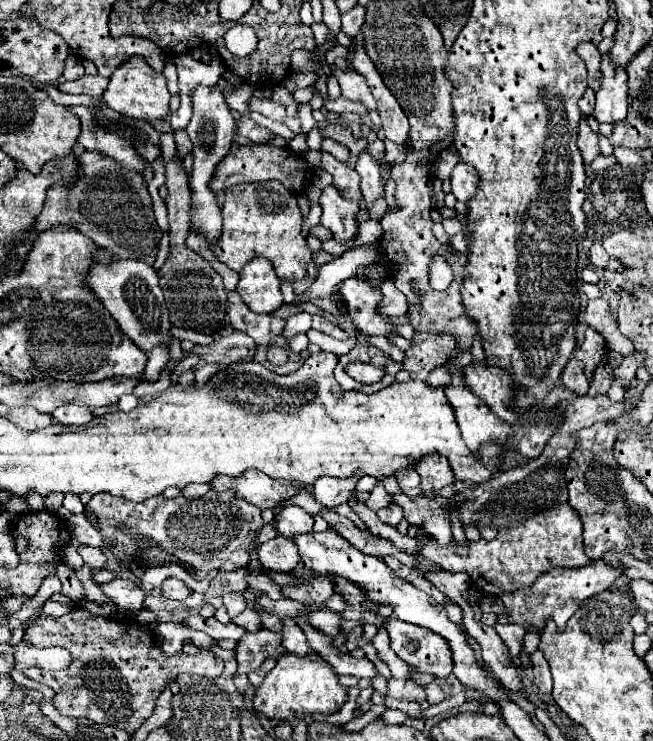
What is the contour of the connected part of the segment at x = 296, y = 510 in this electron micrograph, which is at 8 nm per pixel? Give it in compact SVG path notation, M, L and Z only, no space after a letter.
M285 506L277 514L277 530L283 536L293 536L293 534L303 534L313 530L313 516L307 514L299 506Z

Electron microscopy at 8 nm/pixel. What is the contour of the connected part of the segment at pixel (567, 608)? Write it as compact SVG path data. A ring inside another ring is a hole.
M593 560L589 562L589 566L581 566L577 570L561 570L561 568L553 568L547 574L543 574L535 584L527 586L527 588L519 588L515 592L509 594L501 594L501 600L507 608L509 614L509 622L517 622L521 626L529 628L537 628L541 632L543 624L547 618L557 622L557 628L563 630L567 620L575 614L575 610L579 608L579 604L593 596L599 594L601 590L607 590L613 586L613 582L623 574L623 566L611 566L605 560Z

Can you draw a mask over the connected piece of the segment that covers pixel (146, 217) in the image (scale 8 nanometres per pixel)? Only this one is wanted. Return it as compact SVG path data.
M97 152L79 154L79 180L69 190L65 186L53 186L47 192L43 212L37 218L37 232L49 230L55 224L75 226L89 236L97 246L113 252L117 258L141 260L149 266L155 262L155 250L159 250L161 228L153 216L151 196L147 184L139 172L125 170L113 158Z

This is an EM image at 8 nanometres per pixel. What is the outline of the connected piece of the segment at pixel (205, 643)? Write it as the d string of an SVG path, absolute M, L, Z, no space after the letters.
M165 622L157 626L157 636L161 642L163 652L167 654L177 654L183 646L183 642L193 642L199 648L209 648L215 644L213 638L209 638L203 632L189 630L187 626L181 626L181 622Z

